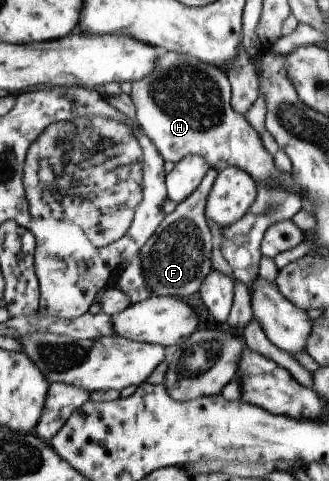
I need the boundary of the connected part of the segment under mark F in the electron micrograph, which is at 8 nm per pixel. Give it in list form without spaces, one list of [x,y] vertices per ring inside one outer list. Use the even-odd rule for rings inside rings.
[[[209,168],[199,187],[186,200],[179,203],[172,214],[165,216],[150,240],[141,248],[140,266],[143,270],[144,284],[152,295],[166,295],[183,300],[188,295],[198,292],[203,280],[214,270],[212,266],[212,234],[205,221],[205,204],[218,174],[217,170]]]

